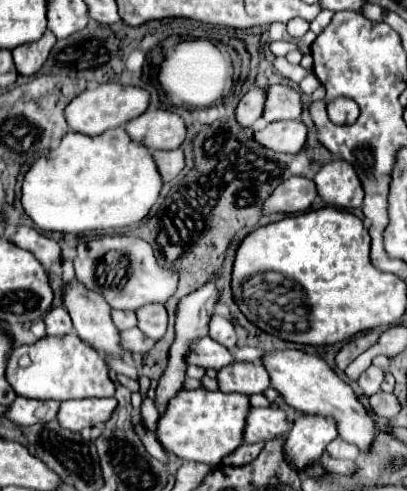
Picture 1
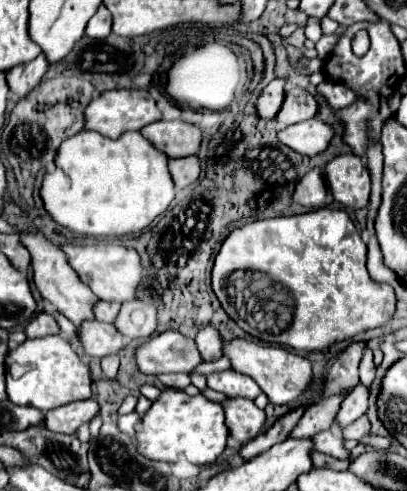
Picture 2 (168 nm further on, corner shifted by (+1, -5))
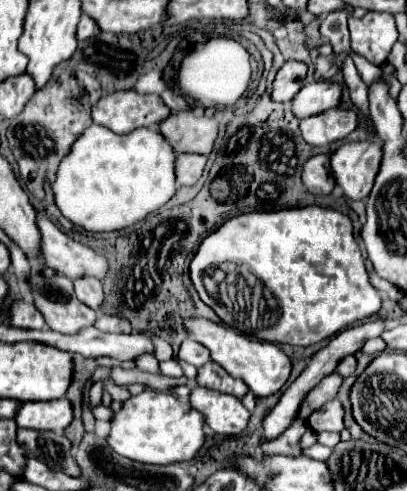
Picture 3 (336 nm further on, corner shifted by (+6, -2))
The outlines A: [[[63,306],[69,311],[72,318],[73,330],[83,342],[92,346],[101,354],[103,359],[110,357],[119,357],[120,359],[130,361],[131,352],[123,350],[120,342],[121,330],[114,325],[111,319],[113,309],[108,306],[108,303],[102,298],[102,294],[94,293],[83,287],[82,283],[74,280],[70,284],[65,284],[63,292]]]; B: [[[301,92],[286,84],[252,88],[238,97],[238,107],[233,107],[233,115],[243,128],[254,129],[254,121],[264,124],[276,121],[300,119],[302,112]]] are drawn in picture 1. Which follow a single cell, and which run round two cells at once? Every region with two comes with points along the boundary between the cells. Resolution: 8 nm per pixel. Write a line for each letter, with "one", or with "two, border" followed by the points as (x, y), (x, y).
A: one
B: two, border (265, 89), (264, 108), (260, 115), (261, 120)

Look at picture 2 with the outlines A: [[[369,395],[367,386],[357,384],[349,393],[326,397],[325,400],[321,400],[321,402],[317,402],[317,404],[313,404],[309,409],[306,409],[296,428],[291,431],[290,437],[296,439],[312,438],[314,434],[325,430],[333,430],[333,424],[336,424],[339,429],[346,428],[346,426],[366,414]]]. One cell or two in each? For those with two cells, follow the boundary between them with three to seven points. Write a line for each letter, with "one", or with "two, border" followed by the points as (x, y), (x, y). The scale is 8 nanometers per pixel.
A: two, border (346, 393), (333, 416), (334, 423)

